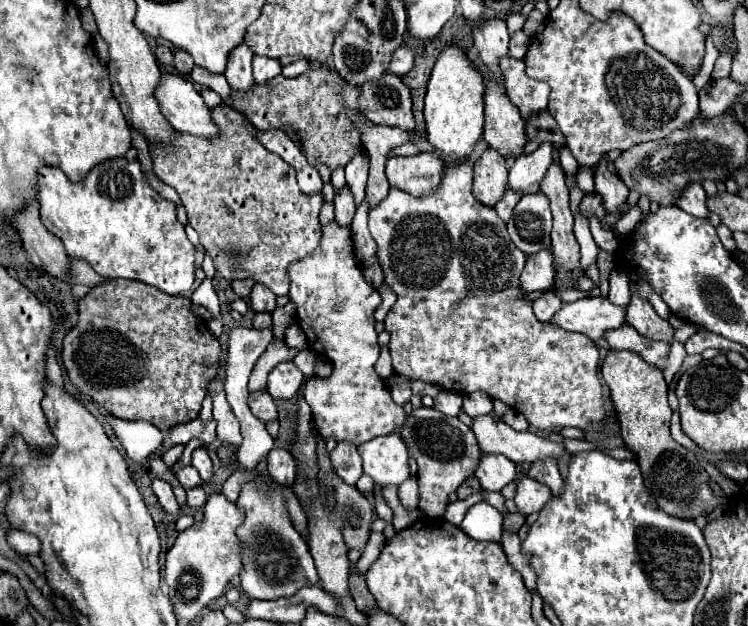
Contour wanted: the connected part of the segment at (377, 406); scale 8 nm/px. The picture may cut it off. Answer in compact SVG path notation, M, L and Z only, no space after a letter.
M334 221L328 225L322 225L322 239L320 245L304 259L294 261L292 267L288 267L290 277L290 291L288 297L296 305L296 315L302 331L308 335L308 347L320 355L330 359L332 373L328 377L310 377L304 389L304 399L312 407L314 417L314 429L324 439L336 437L336 441L350 441L354 445L360 445L362 441L368 441L378 435L390 435L398 431L402 425L406 413L400 405L394 403L390 391L386 389L384 379L374 371L374 363L380 353L378 335L374 331L374 311L380 305L378 291L364 279L362 263L356 261L354 253L354 241L350 227L340 227Z

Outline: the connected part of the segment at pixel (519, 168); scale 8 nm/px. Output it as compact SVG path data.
M542 143L534 153L520 155L508 171L508 191L536 193L546 169L552 163L552 151L554 147L550 143Z

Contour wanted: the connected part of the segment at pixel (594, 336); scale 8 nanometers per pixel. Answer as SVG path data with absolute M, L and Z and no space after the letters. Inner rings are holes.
M584 297L574 303L564 303L550 323L572 333L582 333L596 343L604 331L626 323L626 309L602 297Z

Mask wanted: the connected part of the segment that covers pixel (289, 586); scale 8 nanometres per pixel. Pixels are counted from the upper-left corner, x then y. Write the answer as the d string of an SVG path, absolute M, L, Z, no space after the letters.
M256 477L242 485L236 503L246 511L246 521L236 529L236 535L240 537L240 545L244 547L244 571L240 573L242 589L250 599L290 597L302 587L320 583L308 545L292 527L284 499L278 489L268 487L262 477Z

